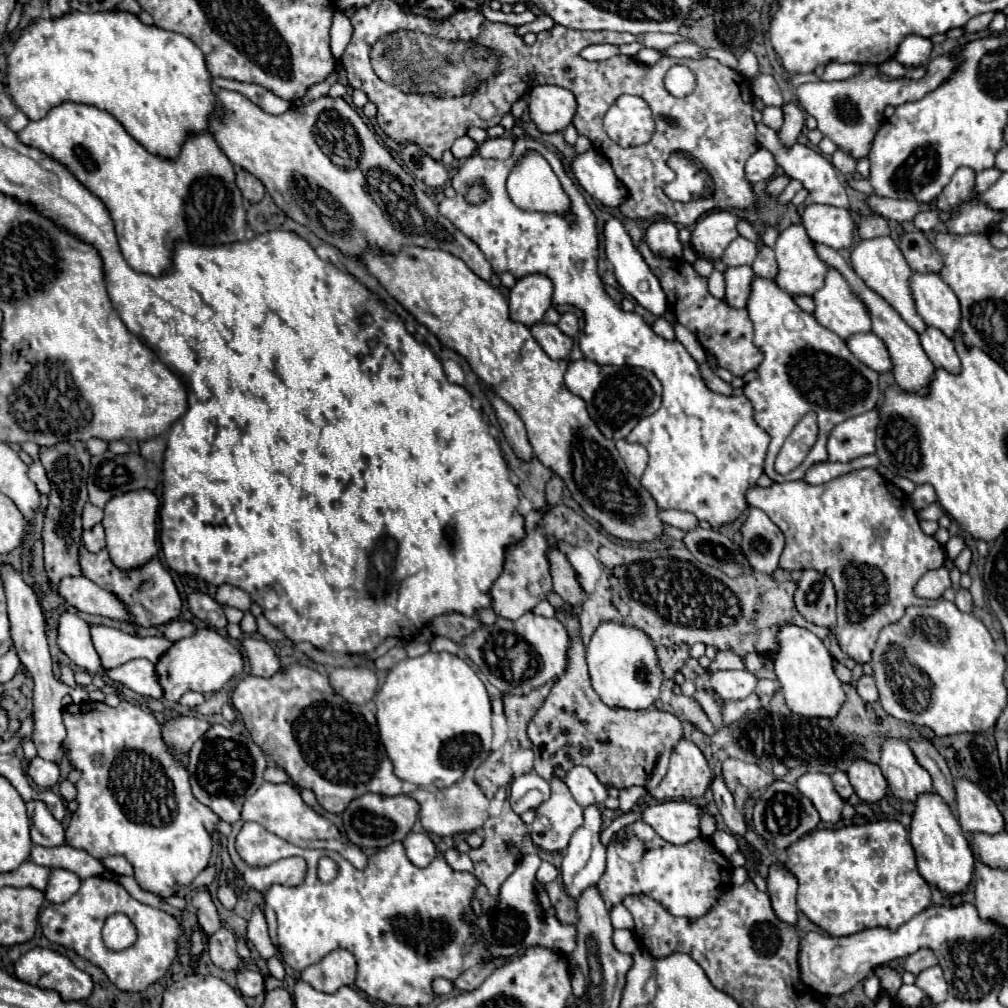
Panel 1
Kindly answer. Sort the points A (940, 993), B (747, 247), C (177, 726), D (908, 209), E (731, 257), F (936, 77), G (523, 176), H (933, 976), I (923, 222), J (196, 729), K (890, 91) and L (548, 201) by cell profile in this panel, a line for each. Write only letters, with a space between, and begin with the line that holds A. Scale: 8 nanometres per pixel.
A H
B E
C J
D
F K
G L
I

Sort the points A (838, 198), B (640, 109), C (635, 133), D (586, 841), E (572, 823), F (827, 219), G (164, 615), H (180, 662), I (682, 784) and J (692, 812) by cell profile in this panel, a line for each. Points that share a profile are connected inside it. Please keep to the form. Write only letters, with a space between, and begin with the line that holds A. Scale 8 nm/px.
A
B C
D
E
F
G
H
I
J

